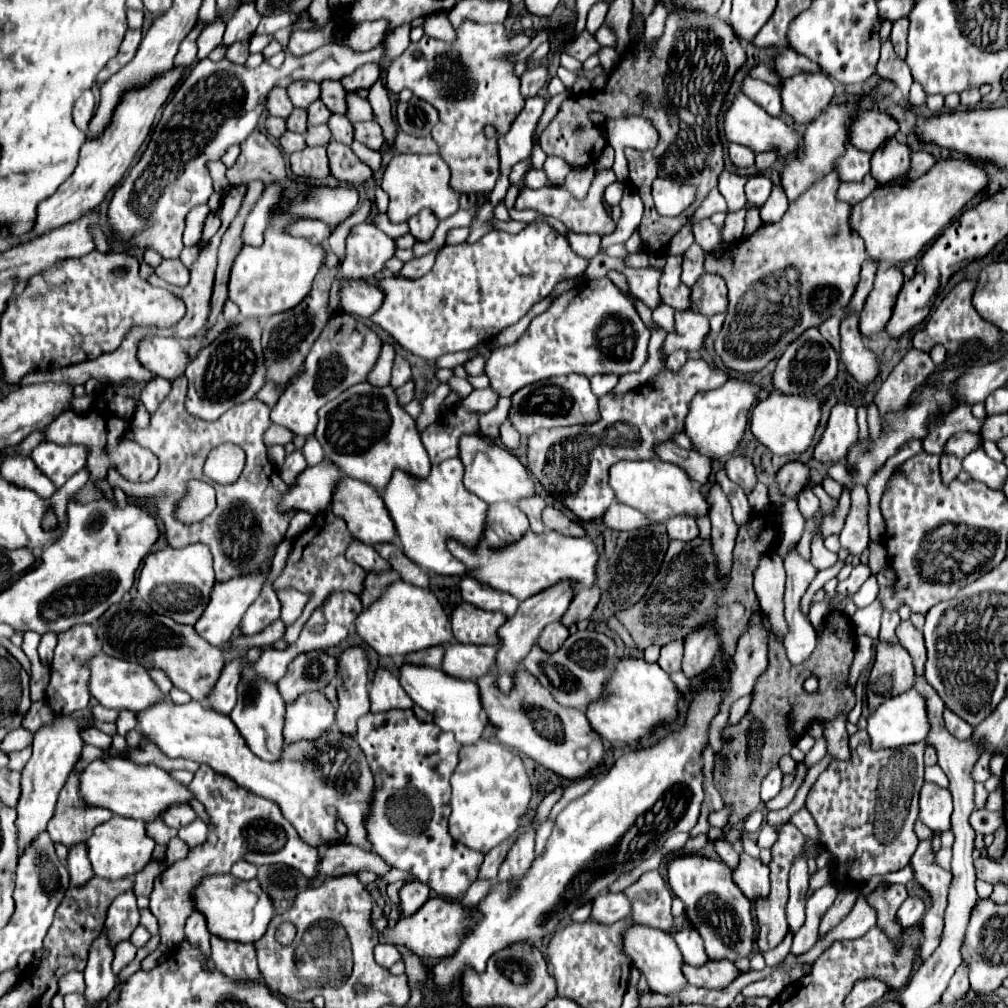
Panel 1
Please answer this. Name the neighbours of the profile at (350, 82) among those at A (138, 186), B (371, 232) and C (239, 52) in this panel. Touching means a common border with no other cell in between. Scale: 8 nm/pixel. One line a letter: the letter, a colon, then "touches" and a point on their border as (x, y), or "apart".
A: touches (357, 67)
B: apart
C: apart

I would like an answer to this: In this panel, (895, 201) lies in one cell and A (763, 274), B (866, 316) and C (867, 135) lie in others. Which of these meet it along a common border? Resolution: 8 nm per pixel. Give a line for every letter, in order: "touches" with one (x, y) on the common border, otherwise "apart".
A: touches (856, 233)
B: touches (890, 264)
C: apart

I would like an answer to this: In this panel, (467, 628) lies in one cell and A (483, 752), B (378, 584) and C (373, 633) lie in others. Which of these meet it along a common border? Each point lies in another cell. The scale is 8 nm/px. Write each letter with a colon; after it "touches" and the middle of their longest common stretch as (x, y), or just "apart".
A: apart
B: apart
C: touches (451, 627)

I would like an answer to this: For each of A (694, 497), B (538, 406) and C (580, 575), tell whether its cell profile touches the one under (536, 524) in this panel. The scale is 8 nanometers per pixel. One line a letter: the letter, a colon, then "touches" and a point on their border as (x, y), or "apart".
A: apart
B: apart
C: touches (537, 533)

